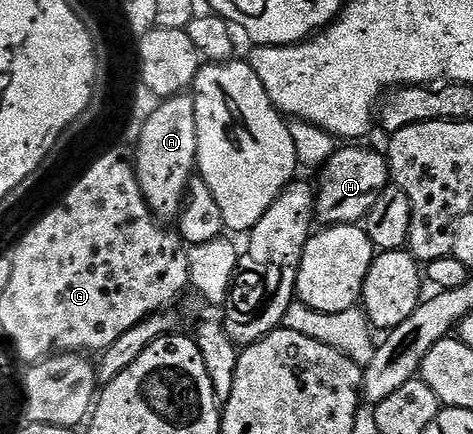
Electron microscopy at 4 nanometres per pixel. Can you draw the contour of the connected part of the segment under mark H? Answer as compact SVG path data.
M344 145L336 149L324 163L320 175L320 187L316 191L316 210L314 212L321 224L338 223L359 224L368 216L368 210L378 201L378 197L389 186L388 161L383 154L367 151L364 145Z

